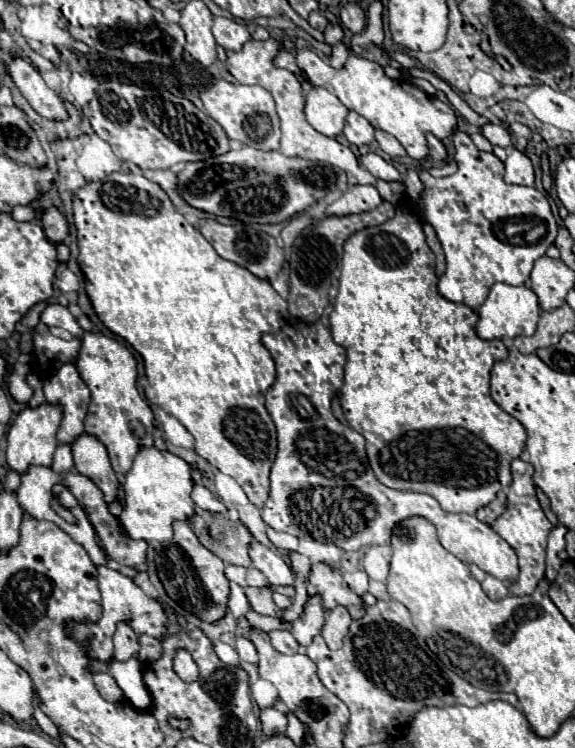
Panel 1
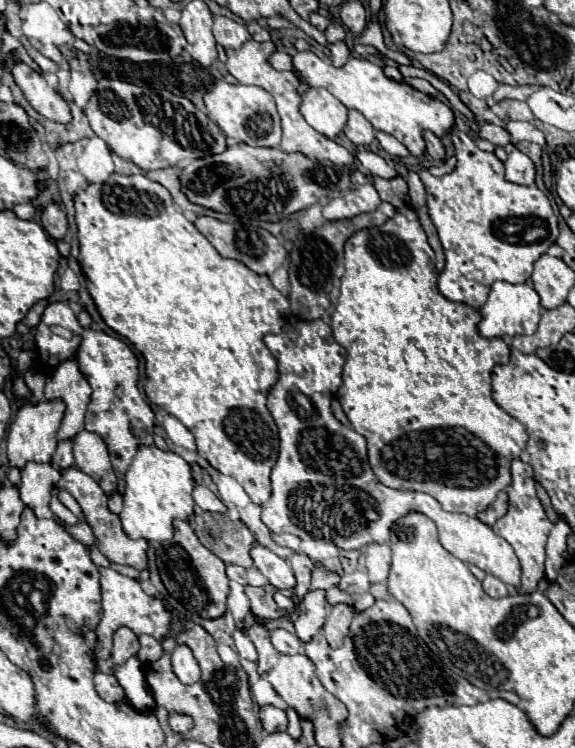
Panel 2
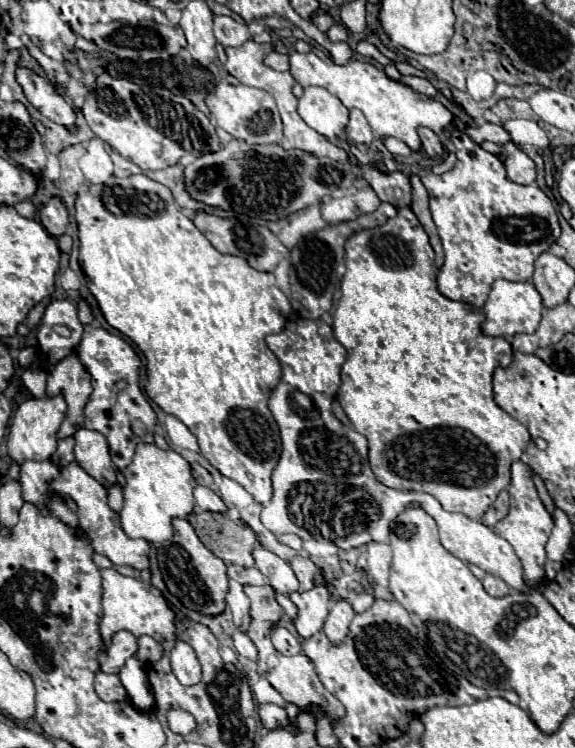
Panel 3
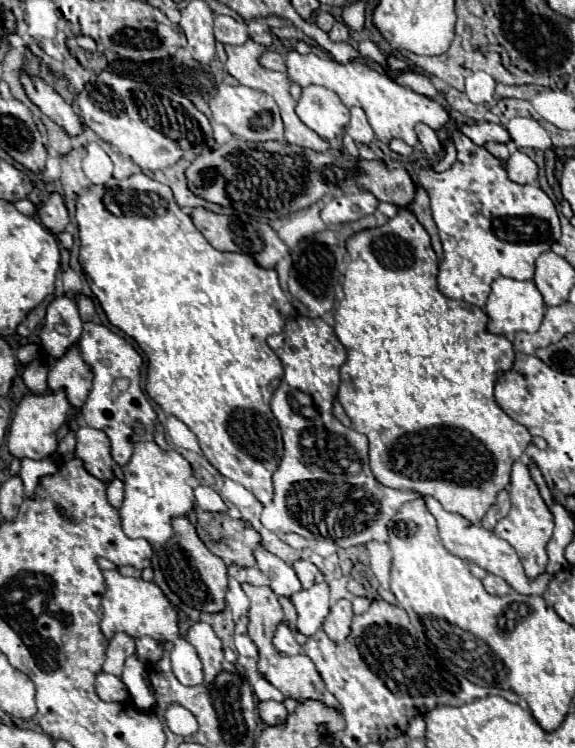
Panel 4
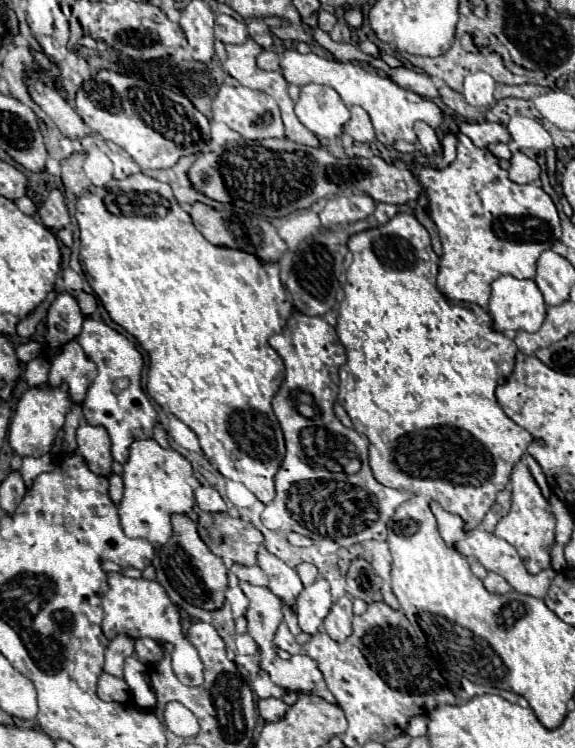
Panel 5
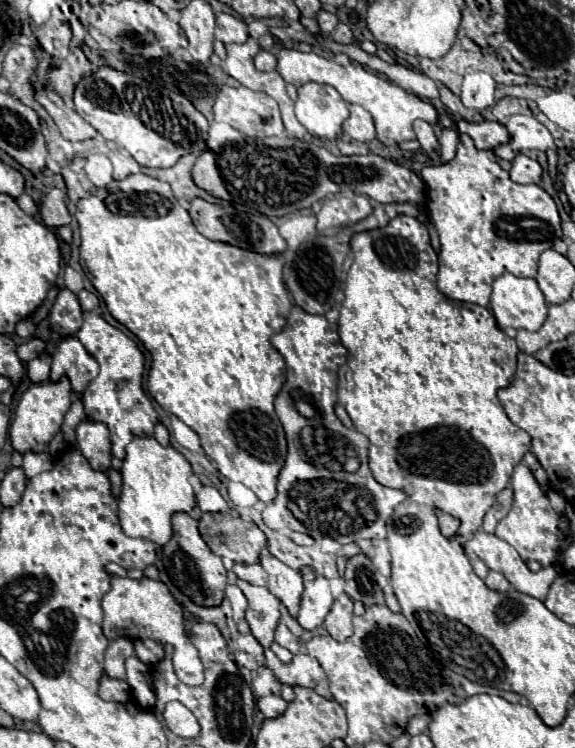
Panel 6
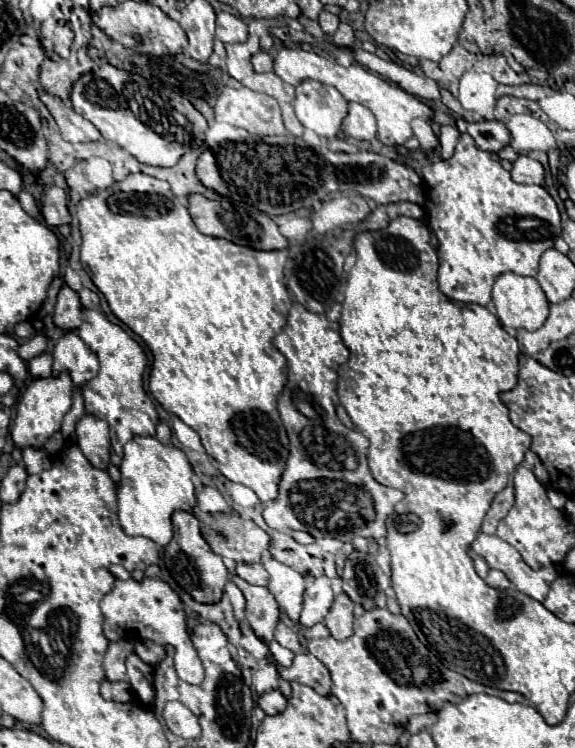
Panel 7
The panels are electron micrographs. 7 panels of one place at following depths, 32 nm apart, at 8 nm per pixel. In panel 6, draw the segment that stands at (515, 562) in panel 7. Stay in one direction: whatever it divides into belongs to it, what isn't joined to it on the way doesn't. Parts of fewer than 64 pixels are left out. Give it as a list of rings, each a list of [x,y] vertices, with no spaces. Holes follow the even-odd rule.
[[[476,530],[474,536],[462,544],[462,548],[464,548],[466,554],[476,554],[476,556],[488,566],[488,570],[496,570],[496,572],[504,574],[506,580],[508,580],[518,592],[528,594],[528,596],[534,596],[534,598],[538,598],[538,600],[544,600],[544,598],[546,598],[550,584],[552,584],[554,578],[558,576],[558,572],[556,572],[552,566],[550,566],[550,568],[542,568],[540,572],[530,572],[530,570],[526,568],[526,564],[522,562],[522,558],[518,556],[518,552],[516,552],[506,540],[500,540],[498,536],[488,534],[488,532],[484,532],[484,530]]]

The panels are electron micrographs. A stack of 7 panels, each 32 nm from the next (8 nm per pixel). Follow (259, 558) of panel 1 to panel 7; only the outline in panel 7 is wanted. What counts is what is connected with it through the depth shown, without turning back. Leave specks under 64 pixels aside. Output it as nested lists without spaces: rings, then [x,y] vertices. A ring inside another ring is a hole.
[[[274,558],[264,560],[264,568],[270,574],[268,590],[278,600],[280,608],[284,608],[284,612],[294,622],[298,622],[298,616],[302,610],[302,594],[306,590],[304,576]]]

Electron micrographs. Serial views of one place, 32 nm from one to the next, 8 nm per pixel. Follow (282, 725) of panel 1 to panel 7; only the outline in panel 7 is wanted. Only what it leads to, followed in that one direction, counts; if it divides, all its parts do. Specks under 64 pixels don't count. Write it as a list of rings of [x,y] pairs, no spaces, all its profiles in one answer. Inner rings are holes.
[[[278,690],[268,692],[268,694],[264,694],[264,696],[258,698],[258,706],[264,710],[266,716],[280,714],[280,712],[286,708],[286,704],[288,704],[288,700],[286,700]]]

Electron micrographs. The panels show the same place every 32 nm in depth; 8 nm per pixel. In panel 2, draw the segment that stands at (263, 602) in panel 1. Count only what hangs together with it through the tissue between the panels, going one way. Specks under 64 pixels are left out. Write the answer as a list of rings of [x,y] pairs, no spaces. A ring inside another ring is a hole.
[[[270,584],[268,586],[262,586],[262,588],[254,588],[254,586],[246,586],[244,588],[246,596],[250,598],[250,604],[252,604],[252,612],[258,616],[258,618],[282,618],[284,610],[280,610],[274,602],[274,592],[276,588],[272,588]]]

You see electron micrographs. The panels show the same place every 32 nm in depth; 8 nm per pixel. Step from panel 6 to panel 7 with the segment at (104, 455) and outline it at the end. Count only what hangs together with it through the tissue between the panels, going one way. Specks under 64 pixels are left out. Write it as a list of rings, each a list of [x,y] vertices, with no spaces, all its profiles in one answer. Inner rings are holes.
[[[90,414],[76,424],[76,442],[82,454],[94,468],[106,470],[110,464],[109,426],[104,420],[98,420]]]

